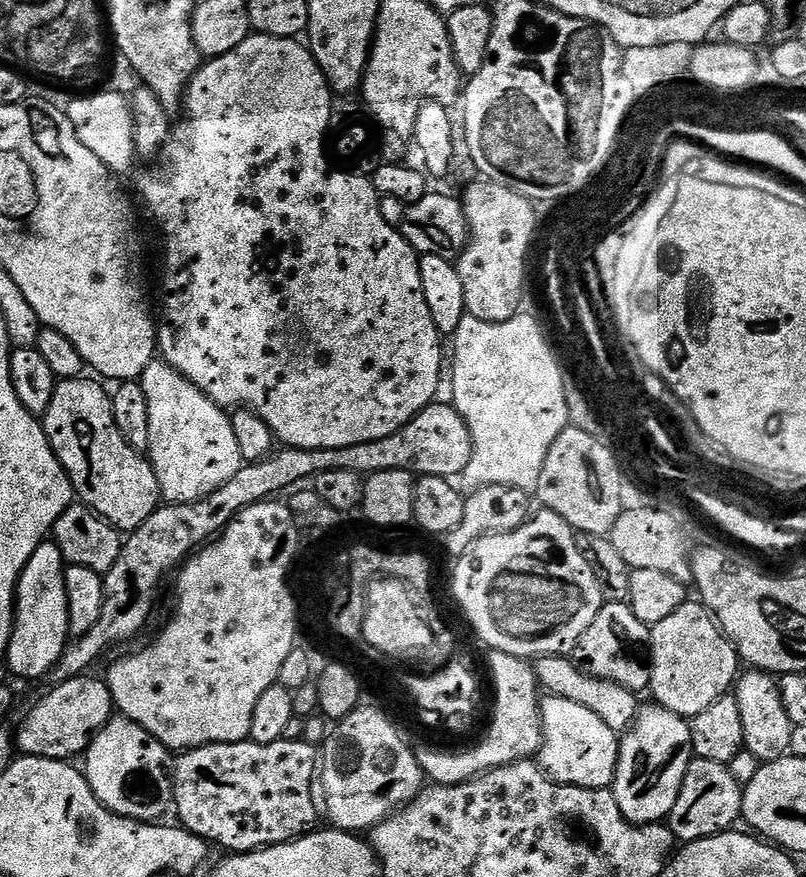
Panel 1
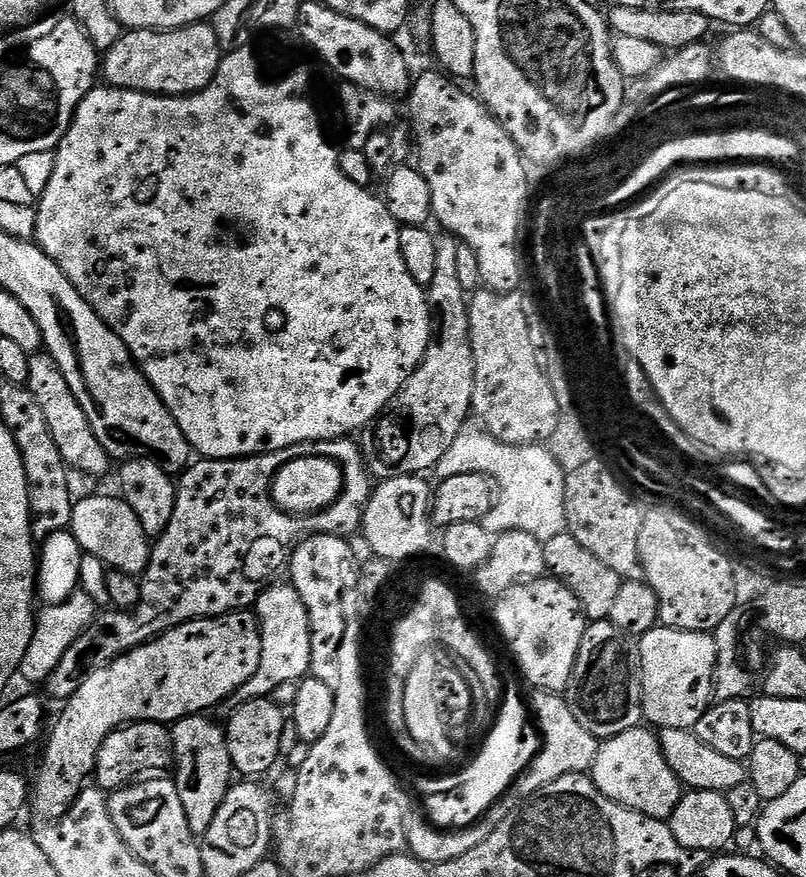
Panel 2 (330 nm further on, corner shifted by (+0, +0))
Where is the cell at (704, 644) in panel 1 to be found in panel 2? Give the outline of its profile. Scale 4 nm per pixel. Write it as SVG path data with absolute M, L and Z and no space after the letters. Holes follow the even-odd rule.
M657 626L639 637L644 720L653 729L695 729L698 718L714 703L716 638L711 632L691 632Z

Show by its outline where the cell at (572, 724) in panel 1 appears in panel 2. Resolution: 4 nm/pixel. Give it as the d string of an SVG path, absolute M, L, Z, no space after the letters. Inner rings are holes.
M648 726L631 728L603 741L590 775L606 798L655 820L667 821L682 795L682 783L664 757L659 735Z

